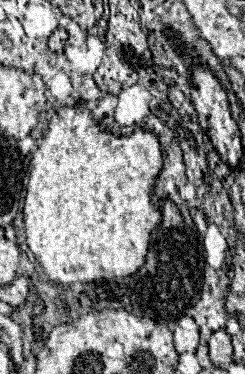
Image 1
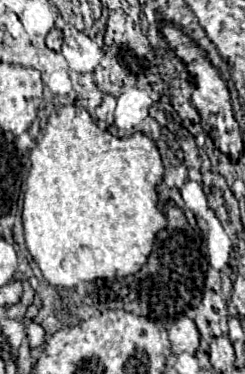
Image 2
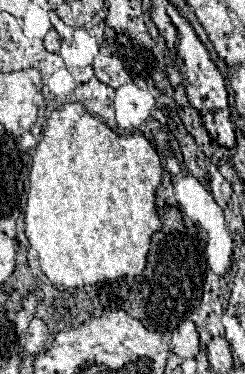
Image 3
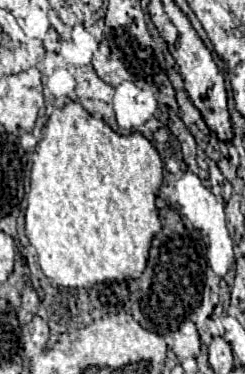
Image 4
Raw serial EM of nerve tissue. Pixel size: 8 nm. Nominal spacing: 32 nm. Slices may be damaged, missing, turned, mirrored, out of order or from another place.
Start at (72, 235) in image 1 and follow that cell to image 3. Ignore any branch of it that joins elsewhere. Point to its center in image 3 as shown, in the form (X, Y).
(91, 211)

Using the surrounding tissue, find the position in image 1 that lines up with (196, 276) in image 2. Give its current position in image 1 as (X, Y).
(194, 276)

